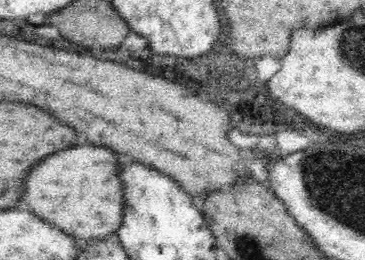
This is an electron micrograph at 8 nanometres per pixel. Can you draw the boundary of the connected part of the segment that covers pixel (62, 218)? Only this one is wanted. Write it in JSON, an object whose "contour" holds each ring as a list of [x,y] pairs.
{"contour":[[[89,143],[46,155],[22,179],[19,201],[26,203],[36,217],[80,243],[102,238],[122,223],[123,193],[115,167],[118,158],[109,149]]]}

